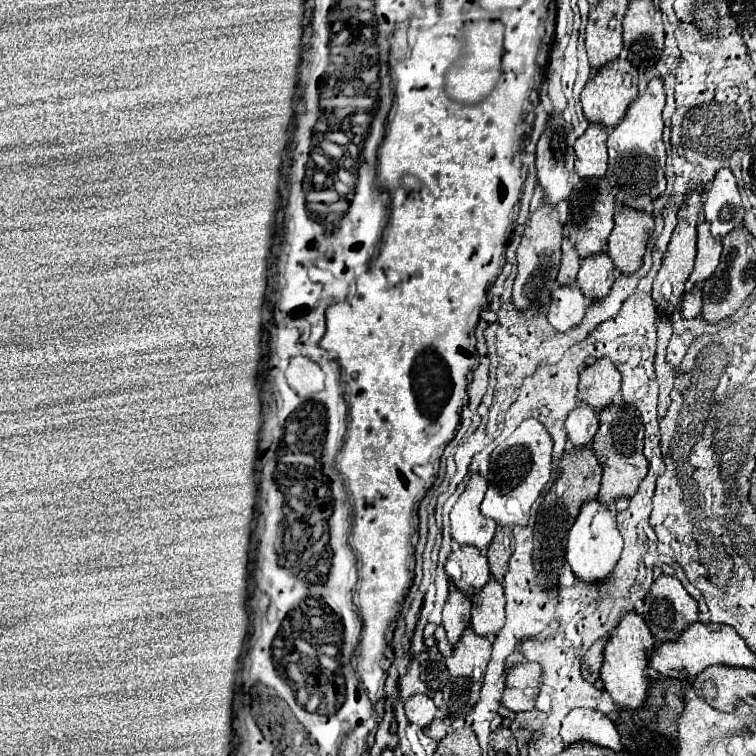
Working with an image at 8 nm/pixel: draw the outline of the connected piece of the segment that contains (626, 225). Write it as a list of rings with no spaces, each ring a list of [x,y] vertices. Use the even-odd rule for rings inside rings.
[[[622,206],[614,214],[614,228],[608,238],[608,256],[622,274],[632,274],[642,266],[648,238],[652,236],[654,218],[644,210]]]

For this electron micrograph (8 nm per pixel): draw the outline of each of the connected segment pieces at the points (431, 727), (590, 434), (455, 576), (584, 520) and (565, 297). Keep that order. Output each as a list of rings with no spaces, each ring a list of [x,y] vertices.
[[[434,718],[426,728],[424,728],[424,734],[428,734],[430,738],[434,740],[442,740],[446,736],[446,724],[440,720],[440,718]]]
[[[578,402],[566,420],[568,442],[572,446],[584,446],[592,442],[596,430],[598,430],[598,412],[590,404]]]
[[[460,546],[450,552],[446,564],[446,574],[452,584],[464,594],[476,594],[484,582],[490,580],[488,560],[476,546]]]
[[[598,500],[584,502],[576,522],[568,532],[568,544],[566,544],[566,560],[570,562],[574,574],[586,580],[586,584],[600,582],[614,570],[620,554],[622,554],[622,534],[618,530],[618,522],[612,510]]]
[[[556,284],[552,290],[552,302],[548,310],[548,322],[558,330],[566,332],[576,326],[586,312],[586,298],[578,286],[560,286]]]

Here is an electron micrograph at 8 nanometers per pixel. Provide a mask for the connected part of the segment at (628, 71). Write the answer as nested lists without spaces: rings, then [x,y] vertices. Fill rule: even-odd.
[[[616,58],[608,64],[604,64],[602,70],[598,70],[586,82],[586,86],[582,90],[584,116],[588,118],[588,122],[598,122],[608,128],[614,128],[622,120],[626,106],[630,106],[630,102],[634,100],[634,94],[638,94],[638,70],[634,66],[630,66],[628,60]]]

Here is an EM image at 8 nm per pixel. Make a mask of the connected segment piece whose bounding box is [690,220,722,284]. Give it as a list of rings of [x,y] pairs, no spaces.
[[[704,220],[698,224],[698,254],[690,274],[690,282],[704,282],[716,270],[722,254],[722,238],[710,234],[710,224]]]

